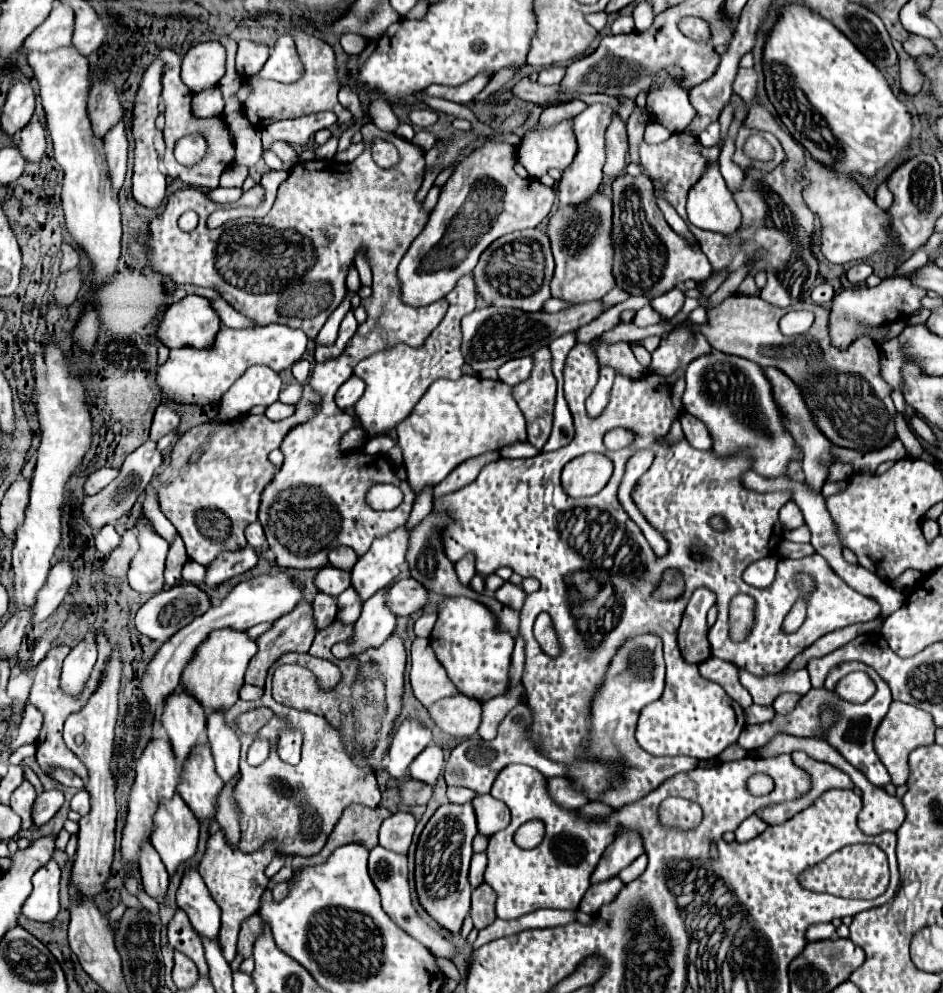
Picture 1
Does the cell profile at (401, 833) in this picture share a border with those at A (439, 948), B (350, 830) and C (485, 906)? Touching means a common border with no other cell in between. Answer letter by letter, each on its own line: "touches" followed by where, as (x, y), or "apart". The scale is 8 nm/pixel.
A: touches (391, 850)
B: touches (379, 828)
C: apart

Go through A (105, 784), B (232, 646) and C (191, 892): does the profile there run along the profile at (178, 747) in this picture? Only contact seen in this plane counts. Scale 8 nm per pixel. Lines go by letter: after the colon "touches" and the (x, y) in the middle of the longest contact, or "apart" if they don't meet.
A: apart
B: touches (193, 700)
C: apart

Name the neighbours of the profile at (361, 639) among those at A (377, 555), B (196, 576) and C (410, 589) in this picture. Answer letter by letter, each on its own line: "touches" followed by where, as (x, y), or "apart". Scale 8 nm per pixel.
A: touches (375, 593)
B: apart
C: touches (389, 605)

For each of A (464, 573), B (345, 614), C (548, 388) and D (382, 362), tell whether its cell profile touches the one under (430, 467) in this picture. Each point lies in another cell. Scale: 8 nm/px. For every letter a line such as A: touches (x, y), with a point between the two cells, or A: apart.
A: apart
B: apart
C: touches (520, 411)
D: touches (424, 393)

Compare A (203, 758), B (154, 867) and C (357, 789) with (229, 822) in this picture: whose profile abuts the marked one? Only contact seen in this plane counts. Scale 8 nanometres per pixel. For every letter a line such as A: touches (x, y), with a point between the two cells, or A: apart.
A: touches (217, 801)
B: apart
C: touches (235, 808)

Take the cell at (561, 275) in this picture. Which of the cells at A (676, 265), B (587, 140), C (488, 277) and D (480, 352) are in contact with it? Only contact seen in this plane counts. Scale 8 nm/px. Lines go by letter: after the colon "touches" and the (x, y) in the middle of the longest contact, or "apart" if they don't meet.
A: touches (611, 241)
B: touches (580, 204)
C: touches (553, 262)
D: touches (584, 302)

